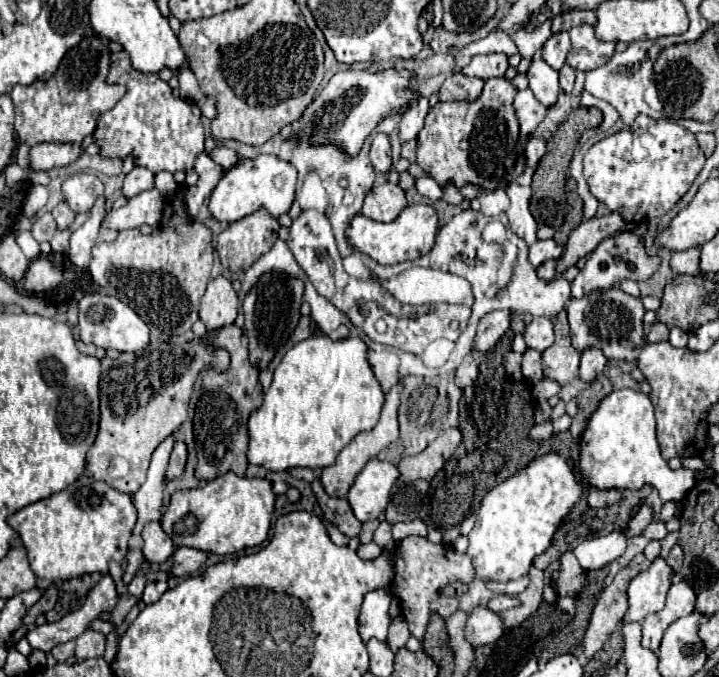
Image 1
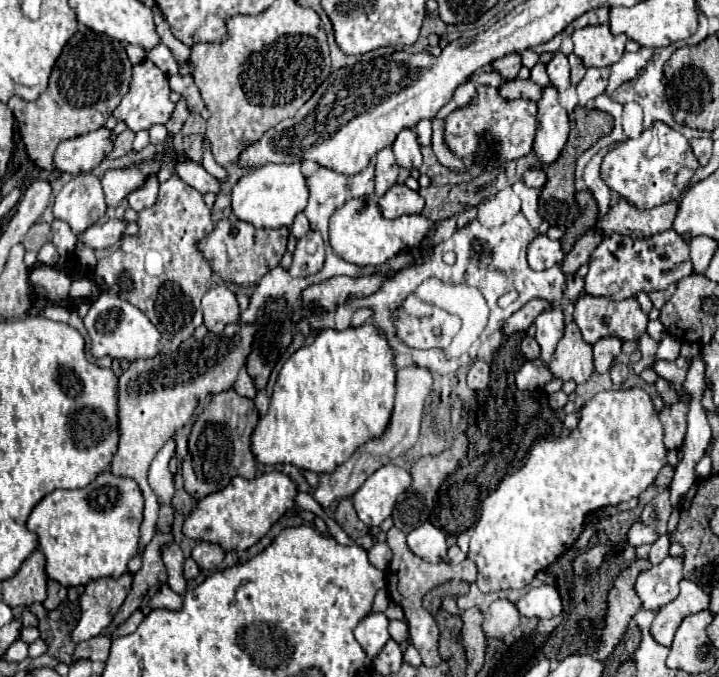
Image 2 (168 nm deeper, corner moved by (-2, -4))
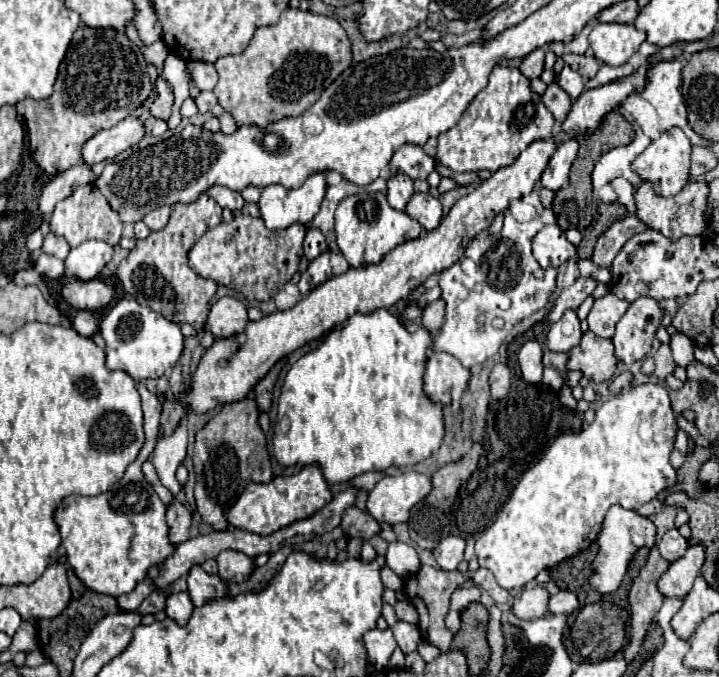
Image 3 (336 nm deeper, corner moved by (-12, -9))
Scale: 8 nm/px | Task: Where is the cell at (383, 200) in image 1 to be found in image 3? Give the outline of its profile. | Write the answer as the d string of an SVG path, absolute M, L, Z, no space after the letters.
M414 194L404 210L410 218L418 220L424 230L434 230L442 218L442 204L430 194Z

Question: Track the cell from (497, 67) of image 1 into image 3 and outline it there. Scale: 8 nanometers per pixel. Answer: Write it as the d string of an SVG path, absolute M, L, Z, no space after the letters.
M540 48L540 50L534 50L532 54L528 54L524 60L522 60L522 64L520 64L520 72L526 76L526 78L538 78L540 74L542 74L542 70L544 70L544 50Z

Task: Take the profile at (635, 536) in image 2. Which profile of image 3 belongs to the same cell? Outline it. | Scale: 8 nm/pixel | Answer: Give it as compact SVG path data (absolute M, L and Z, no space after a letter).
M612 506L608 510L608 514L604 518L604 524L602 524L602 530L598 534L600 552L598 552L596 560L592 562L592 570L594 570L594 574L590 576L592 586L602 594L618 590L618 586L620 586L620 582L626 574L626 568L628 568L628 562L630 562L632 554L642 546L652 548L654 546L654 536L656 536L656 526L648 518L638 516L634 510L624 510L622 506Z

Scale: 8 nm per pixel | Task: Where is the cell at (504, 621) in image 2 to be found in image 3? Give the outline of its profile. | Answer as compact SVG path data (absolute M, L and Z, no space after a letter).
M544 586L526 588L526 590L522 590L520 598L514 600L514 604L512 604L510 610L520 620L538 620L548 610L548 598L550 596L544 590Z

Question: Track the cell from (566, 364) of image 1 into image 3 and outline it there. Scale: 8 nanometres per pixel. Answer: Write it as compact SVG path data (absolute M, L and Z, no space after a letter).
M590 330L584 332L578 346L568 352L568 370L580 370L592 382L606 382L616 372L616 356L612 340L596 338Z

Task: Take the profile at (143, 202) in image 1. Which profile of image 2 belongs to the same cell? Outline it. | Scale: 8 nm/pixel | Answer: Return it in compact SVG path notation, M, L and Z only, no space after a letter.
M112 219L112 221L106 221L106 223L96 223L78 237L78 243L86 245L94 251L108 249L122 239L124 227L126 227L126 223L118 221L118 219Z

